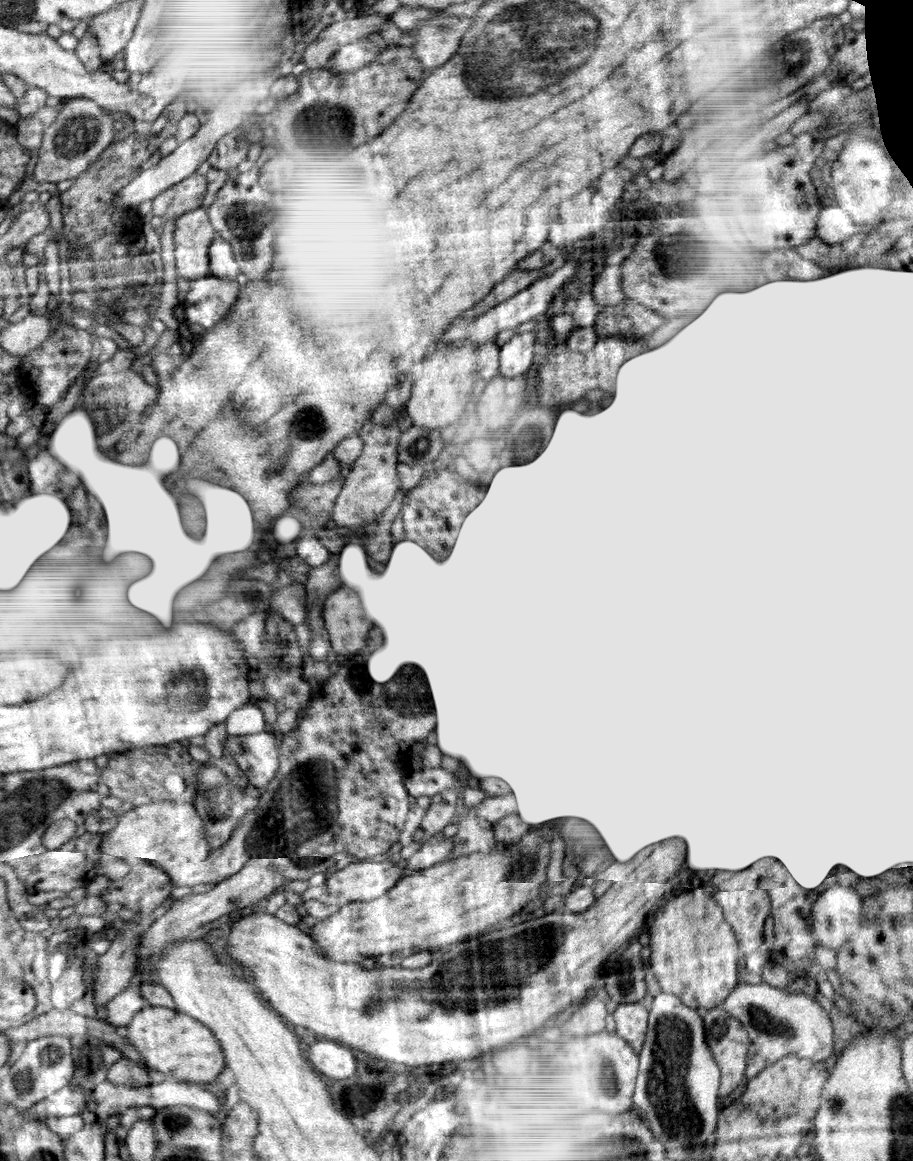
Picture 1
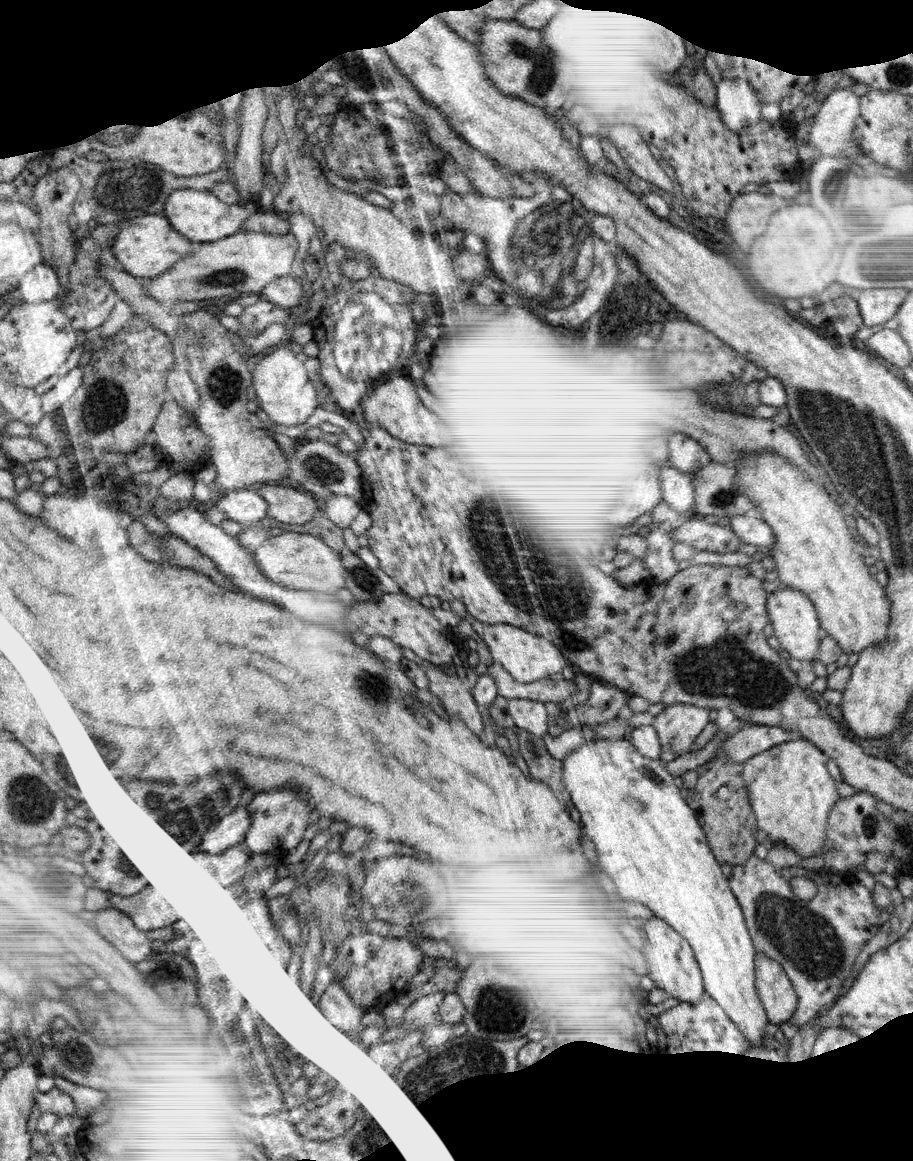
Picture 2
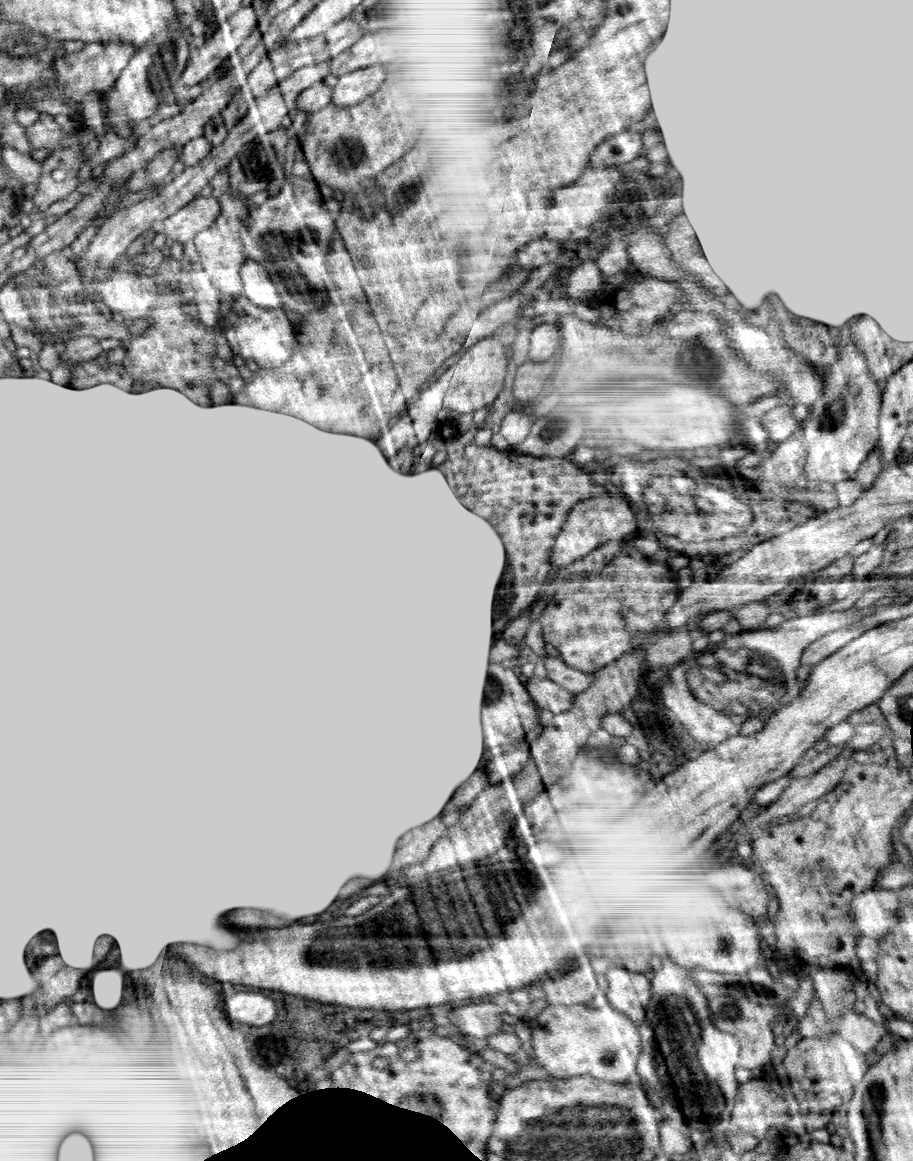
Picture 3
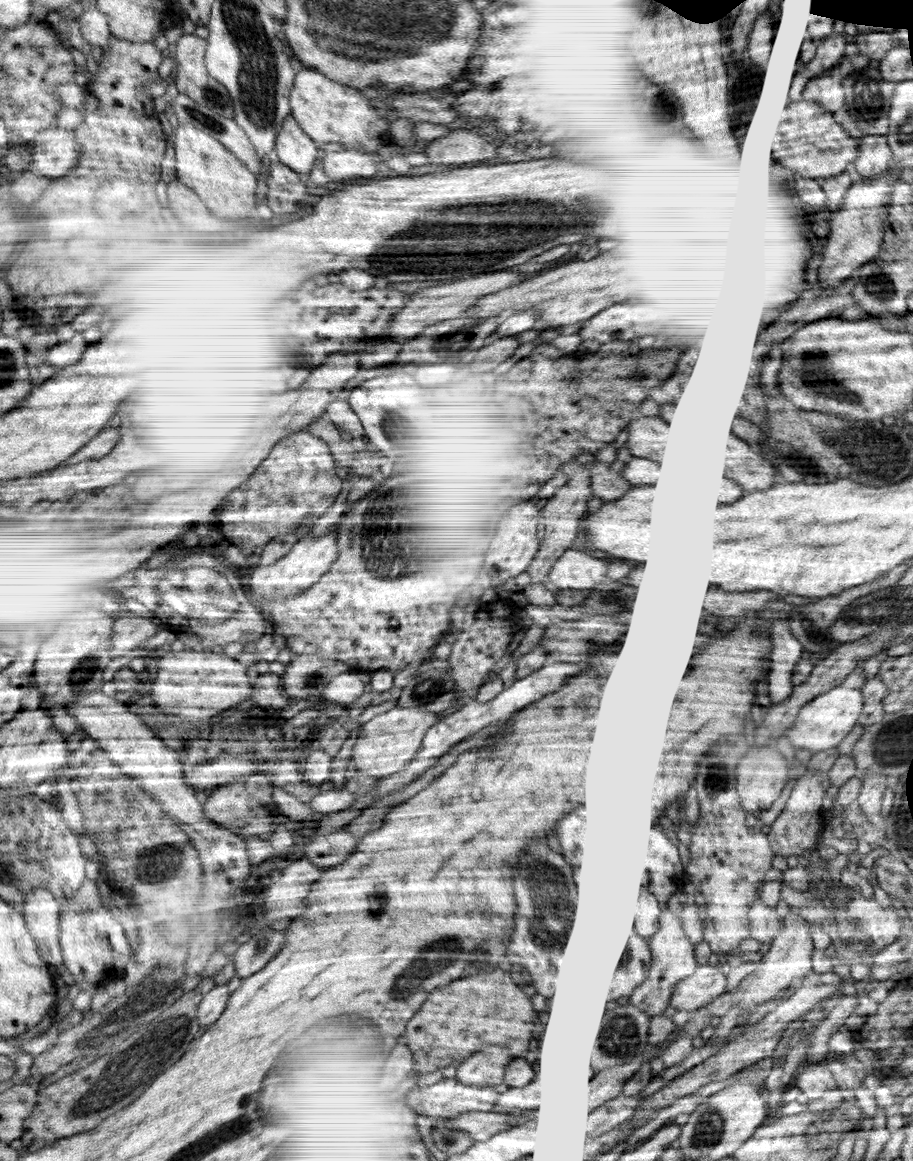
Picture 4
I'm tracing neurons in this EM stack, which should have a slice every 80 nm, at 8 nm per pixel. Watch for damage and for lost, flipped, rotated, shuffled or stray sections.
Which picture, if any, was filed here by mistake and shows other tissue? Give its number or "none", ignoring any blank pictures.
none

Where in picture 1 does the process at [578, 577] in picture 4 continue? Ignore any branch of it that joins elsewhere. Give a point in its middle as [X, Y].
[291, 602]

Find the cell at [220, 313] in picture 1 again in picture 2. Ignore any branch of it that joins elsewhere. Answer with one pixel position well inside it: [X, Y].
[278, 820]

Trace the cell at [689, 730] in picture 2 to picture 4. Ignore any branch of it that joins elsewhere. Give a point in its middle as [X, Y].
[653, 441]

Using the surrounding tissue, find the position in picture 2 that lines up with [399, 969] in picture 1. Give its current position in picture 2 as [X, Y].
[880, 548]

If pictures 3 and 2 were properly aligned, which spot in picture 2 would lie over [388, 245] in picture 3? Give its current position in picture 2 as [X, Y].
[141, 718]

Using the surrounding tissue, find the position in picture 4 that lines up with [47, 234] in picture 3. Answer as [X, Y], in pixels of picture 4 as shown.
[833, 989]

